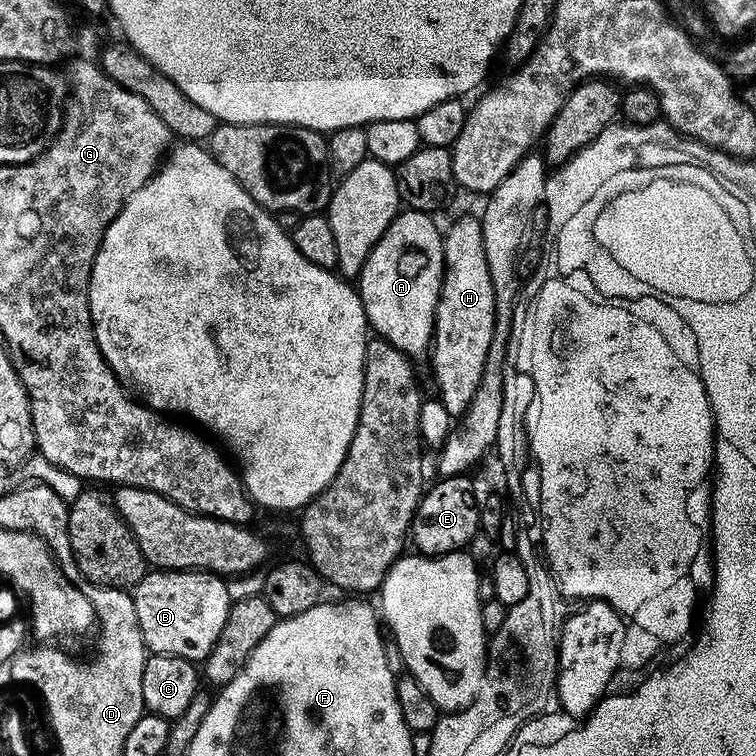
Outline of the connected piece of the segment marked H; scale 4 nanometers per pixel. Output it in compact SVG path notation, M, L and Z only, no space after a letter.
M475 215L464 216L449 226L443 233L443 279L440 282L440 297L436 302L436 327L434 339L430 345L432 356L432 376L436 379L438 399L446 406L449 416L463 417L465 410L474 398L474 390L478 390L478 382L482 378L482 370L486 366L486 354L490 350L490 342L494 338L496 325L496 295L494 282L490 278L490 270L484 257L484 243L479 219Z

